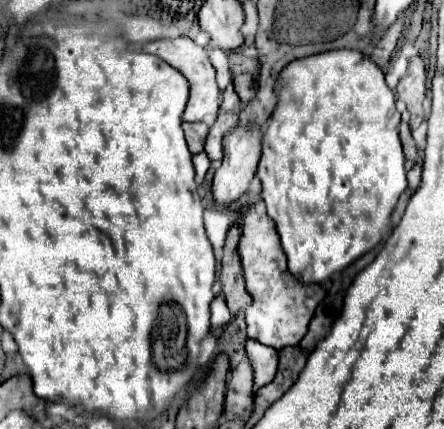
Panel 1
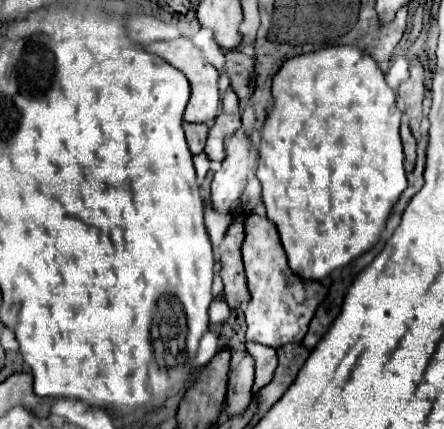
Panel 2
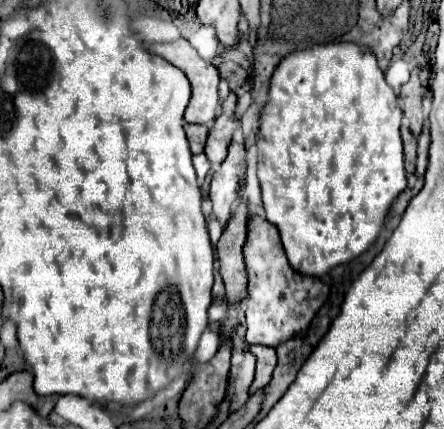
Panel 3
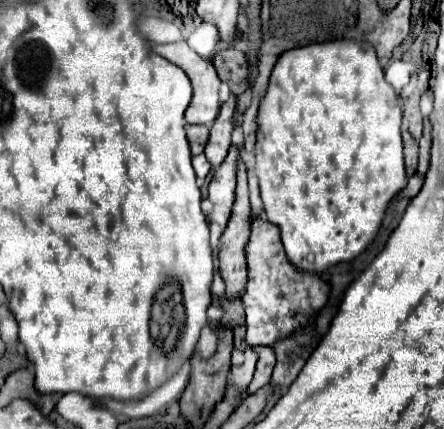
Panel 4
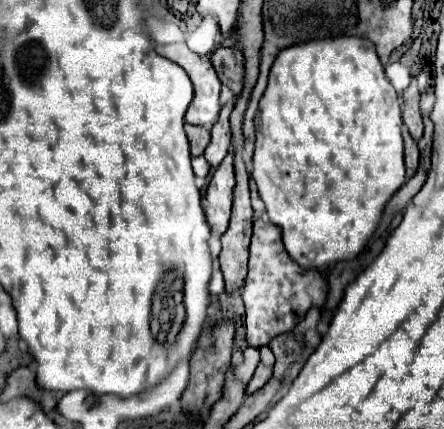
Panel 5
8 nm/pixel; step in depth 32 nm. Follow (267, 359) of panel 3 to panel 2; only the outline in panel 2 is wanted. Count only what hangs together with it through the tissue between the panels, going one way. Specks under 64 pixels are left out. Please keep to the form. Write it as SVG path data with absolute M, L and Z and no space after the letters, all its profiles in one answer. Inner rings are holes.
M246 342L246 350L248 354L254 358L254 368L256 368L256 380L254 380L254 388L252 392L258 392L260 388L264 388L272 376L274 370L278 366L278 358L276 358L276 350L270 346L262 346L256 342Z

